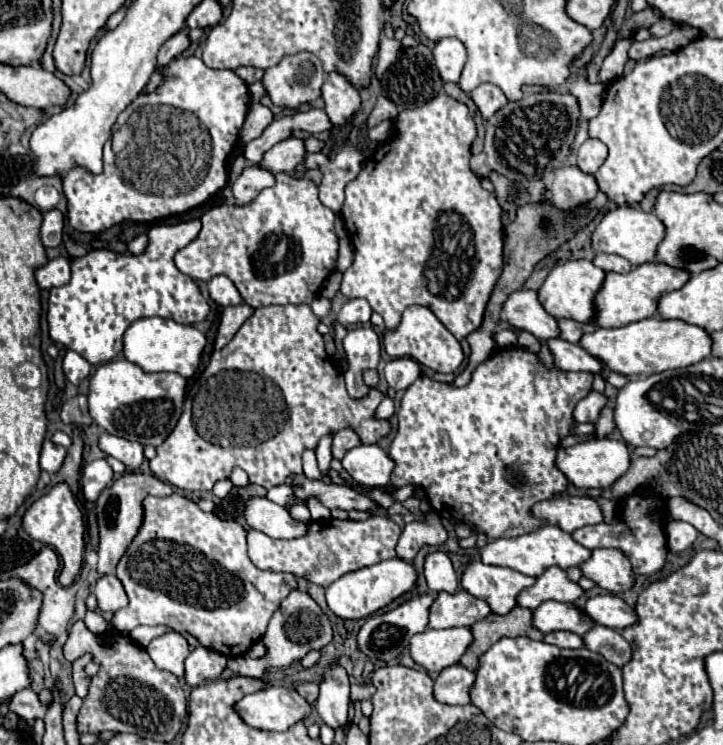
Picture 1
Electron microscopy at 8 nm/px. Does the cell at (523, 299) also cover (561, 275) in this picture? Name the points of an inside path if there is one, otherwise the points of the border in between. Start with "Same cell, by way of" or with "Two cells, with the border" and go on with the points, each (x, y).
Two cells, with the border (538, 291), (540, 304), (544, 306), (544, 310), (546, 310), (548, 314), (554, 316), (554, 318), (558, 319)

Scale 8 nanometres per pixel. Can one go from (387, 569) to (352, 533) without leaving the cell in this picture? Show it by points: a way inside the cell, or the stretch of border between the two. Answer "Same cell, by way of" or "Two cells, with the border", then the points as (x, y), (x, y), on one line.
Two cells, with the border (325, 589), (338, 580), (338, 578), (348, 574), (348, 572), (354, 572), (354, 570), (366, 568), (366, 566), (378, 564), (382, 560), (397, 557)

